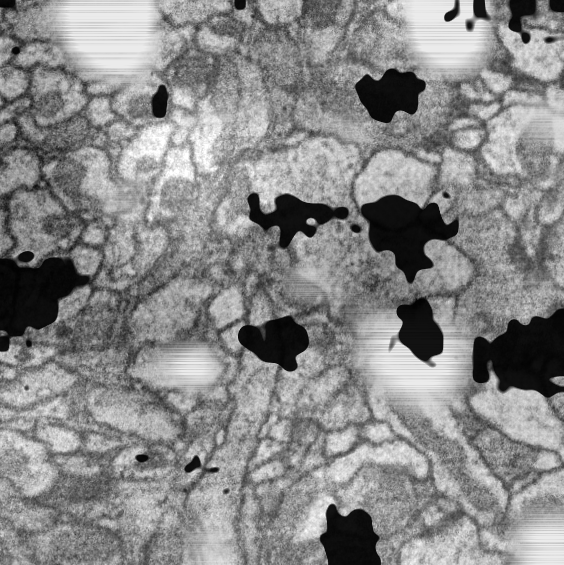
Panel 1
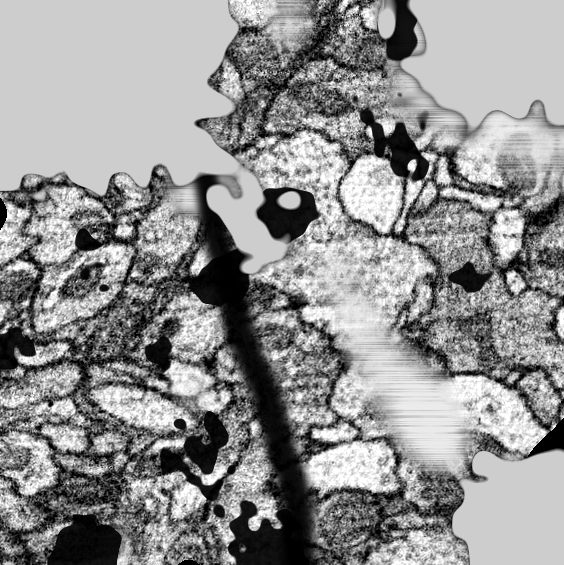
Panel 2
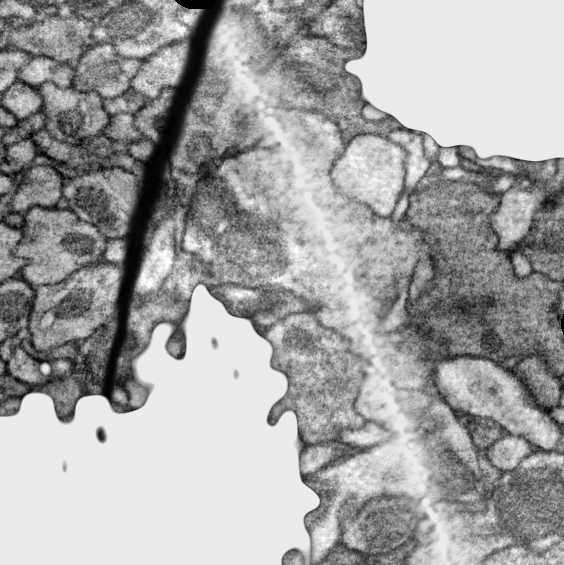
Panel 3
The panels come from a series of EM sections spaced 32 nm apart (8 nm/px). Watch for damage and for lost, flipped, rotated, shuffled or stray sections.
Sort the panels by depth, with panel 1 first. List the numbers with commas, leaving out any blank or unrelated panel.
1, 2, 3

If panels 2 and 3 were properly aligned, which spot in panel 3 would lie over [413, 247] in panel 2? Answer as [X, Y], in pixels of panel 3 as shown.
[415, 228]

